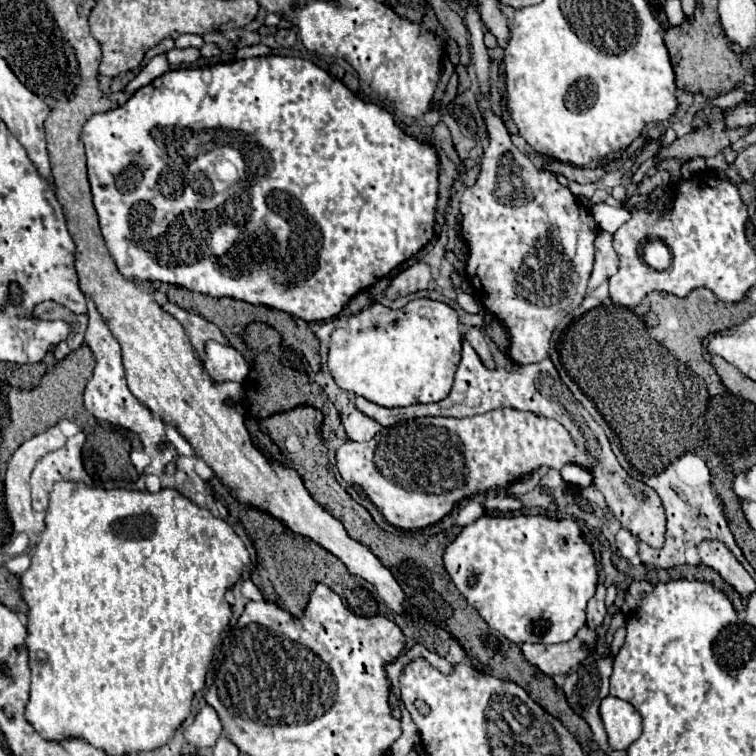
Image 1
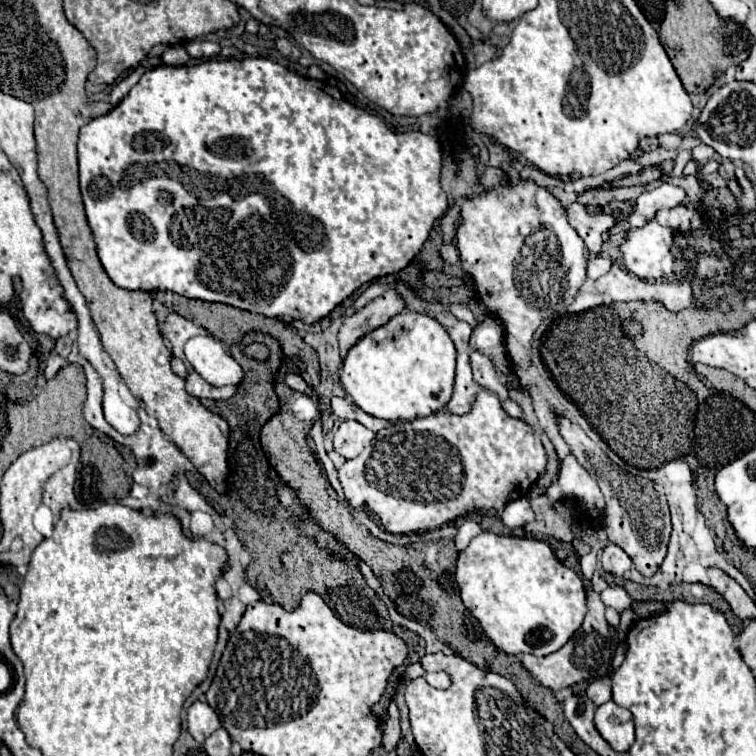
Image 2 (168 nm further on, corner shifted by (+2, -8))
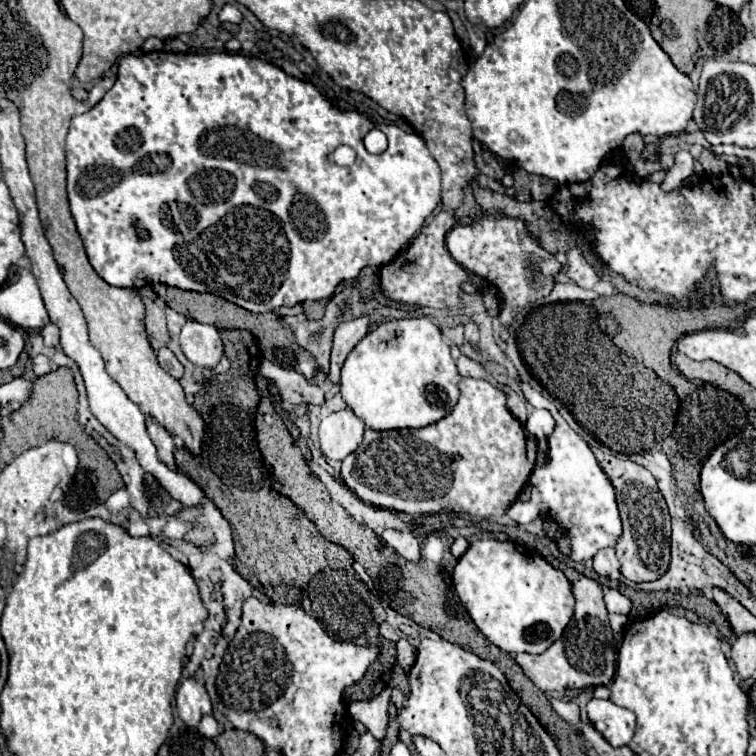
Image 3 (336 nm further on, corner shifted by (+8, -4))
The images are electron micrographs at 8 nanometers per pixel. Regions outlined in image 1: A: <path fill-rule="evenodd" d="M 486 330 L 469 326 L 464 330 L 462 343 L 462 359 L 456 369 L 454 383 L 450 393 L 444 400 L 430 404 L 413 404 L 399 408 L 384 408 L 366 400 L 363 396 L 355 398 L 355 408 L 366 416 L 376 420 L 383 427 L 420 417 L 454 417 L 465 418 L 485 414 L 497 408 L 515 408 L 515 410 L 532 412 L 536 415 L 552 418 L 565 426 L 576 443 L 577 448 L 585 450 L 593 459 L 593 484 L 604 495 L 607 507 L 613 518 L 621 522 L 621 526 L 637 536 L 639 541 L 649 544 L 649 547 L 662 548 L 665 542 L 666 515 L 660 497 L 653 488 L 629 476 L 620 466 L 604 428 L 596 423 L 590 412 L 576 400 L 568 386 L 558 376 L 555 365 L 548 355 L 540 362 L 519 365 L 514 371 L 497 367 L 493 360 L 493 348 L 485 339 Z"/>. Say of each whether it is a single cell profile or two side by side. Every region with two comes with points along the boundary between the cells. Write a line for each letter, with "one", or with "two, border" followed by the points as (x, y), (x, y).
A: two, border (464, 337), (487, 367), (491, 369), (496, 366)

